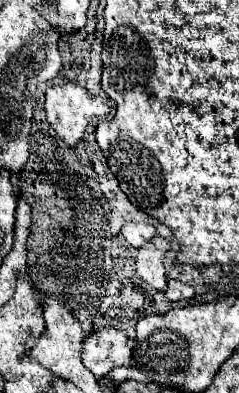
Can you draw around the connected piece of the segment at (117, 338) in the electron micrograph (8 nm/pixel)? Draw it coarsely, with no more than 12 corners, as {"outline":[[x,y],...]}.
{"outline":[[96,330],[84,340],[82,362],[94,376],[132,366],[126,334]]}

